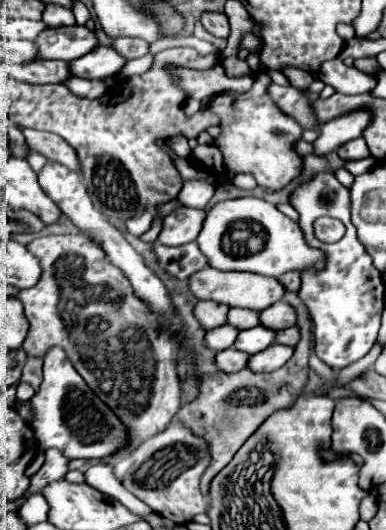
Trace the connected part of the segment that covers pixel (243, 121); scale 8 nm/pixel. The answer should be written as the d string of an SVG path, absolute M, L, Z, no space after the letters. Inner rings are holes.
M256 73L254 87L248 93L220 93L210 101L210 109L220 115L224 135L214 139L222 155L226 155L226 167L234 173L252 173L260 187L282 189L302 171L300 155L294 151L292 143L296 143L302 135L302 127L284 115L272 99L266 95L270 85L270 77L266 73Z

